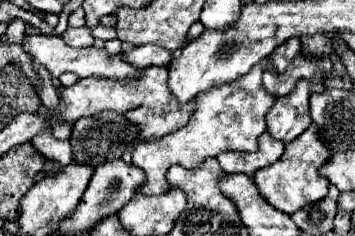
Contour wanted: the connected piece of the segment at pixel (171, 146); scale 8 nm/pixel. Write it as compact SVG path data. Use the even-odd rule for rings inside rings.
M262 60L262 62L258 62L258 66L254 66L254 70L250 74L246 74L246 76L242 76L226 86L210 88L208 92L198 94L198 98L196 98L198 108L190 116L190 120L184 128L170 132L168 136L162 136L162 138L140 140L136 144L136 148L132 150L132 164L138 166L146 178L136 192L140 192L144 196L156 196L156 194L164 194L164 192L172 190L174 186L168 184L166 172L174 164L180 164L188 170L194 170L194 168L202 166L202 162L206 158L218 156L218 154L228 152L228 150L232 150L232 152L258 150L256 140L262 132L266 132L264 116L276 100L274 96L270 96L262 88L262 72L266 68L274 70L268 60Z

